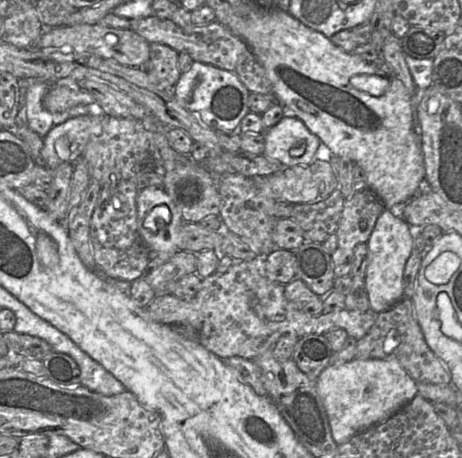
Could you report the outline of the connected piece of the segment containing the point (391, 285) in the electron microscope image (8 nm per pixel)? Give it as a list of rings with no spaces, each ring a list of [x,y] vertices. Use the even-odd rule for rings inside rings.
[[[384,209],[378,217],[367,241],[370,262],[366,269],[365,283],[371,312],[384,312],[404,297],[403,273],[413,251],[414,232],[415,229],[397,212]]]

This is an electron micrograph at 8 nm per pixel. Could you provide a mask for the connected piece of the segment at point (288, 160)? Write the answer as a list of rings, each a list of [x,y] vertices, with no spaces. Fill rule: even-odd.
[[[284,116],[264,132],[264,155],[290,168],[310,164],[318,157],[320,139],[295,116]]]

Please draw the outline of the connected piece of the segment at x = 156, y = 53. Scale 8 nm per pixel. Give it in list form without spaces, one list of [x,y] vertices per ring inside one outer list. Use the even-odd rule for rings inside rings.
[[[150,43],[149,60],[140,69],[144,69],[158,87],[174,87],[181,75],[178,54],[167,45]]]

